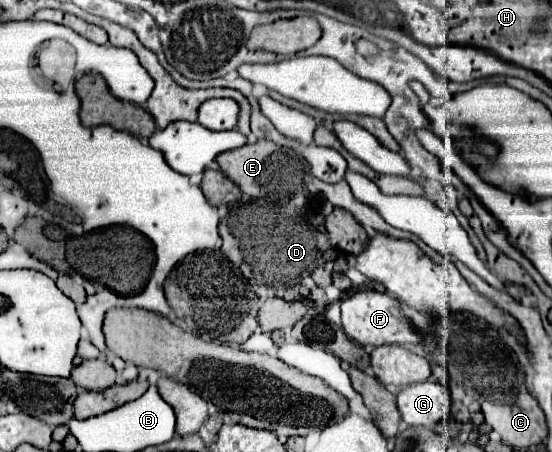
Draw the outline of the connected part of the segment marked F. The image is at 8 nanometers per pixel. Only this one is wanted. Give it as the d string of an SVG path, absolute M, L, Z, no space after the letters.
M355 291L349 293L345 299L341 299L341 319L343 319L343 331L351 341L357 345L419 345L423 339L411 325L411 321L405 317L405 313L399 307L399 301L377 291Z

